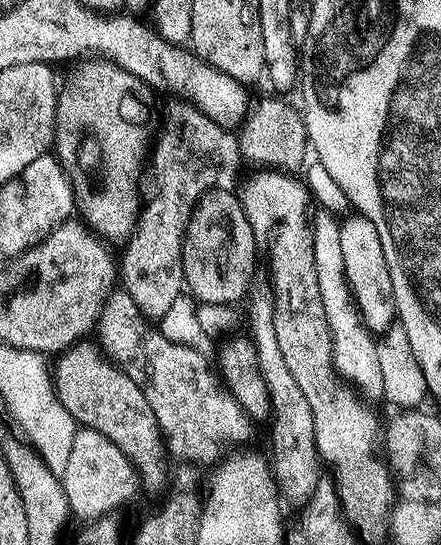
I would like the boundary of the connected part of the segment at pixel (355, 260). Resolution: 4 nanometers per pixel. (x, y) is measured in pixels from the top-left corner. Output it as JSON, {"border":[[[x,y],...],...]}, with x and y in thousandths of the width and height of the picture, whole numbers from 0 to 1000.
{"border":[[[794,393],[771,409],[773,464],[780,466],[780,503],[796,538],[812,558],[823,589],[848,613],[859,613],[898,587],[893,541],[889,539],[889,503],[880,503],[880,481],[871,481],[871,451],[862,451],[862,429],[834,400]]]}

